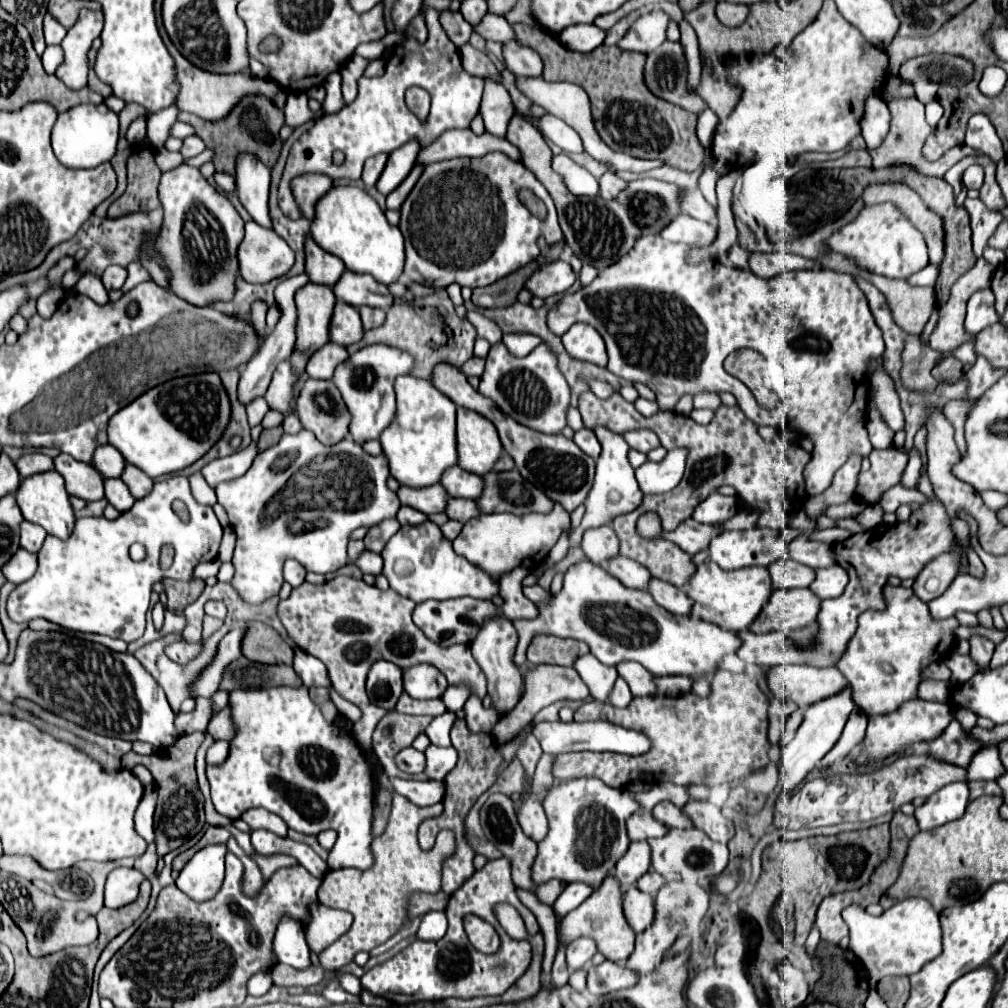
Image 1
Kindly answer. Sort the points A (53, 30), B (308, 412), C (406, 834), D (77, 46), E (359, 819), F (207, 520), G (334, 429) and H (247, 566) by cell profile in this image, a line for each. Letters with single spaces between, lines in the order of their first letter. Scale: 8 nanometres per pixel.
A
B G
C
D
E
F
H

